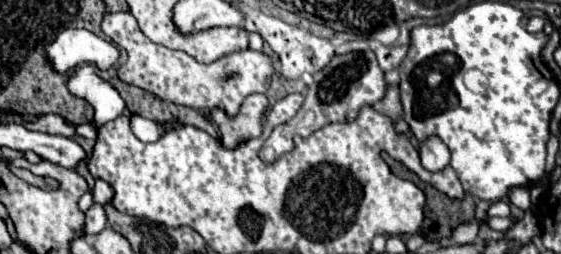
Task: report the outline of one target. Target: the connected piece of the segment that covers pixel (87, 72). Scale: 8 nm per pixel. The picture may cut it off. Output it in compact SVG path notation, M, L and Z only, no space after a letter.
M84 66L72 72L72 94L84 98L94 108L94 124L102 126L116 120L124 112L120 92L104 78L98 76L94 66Z

